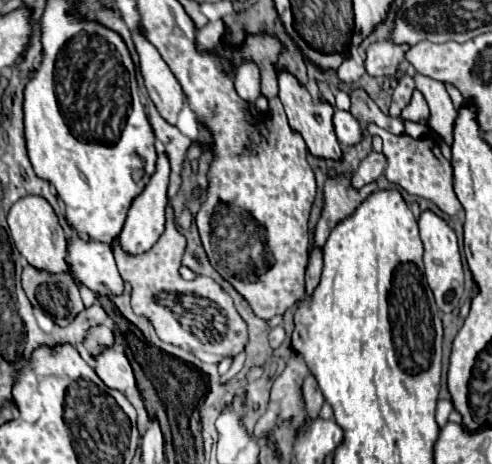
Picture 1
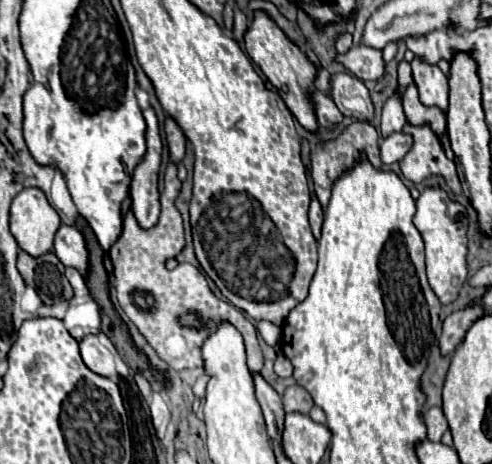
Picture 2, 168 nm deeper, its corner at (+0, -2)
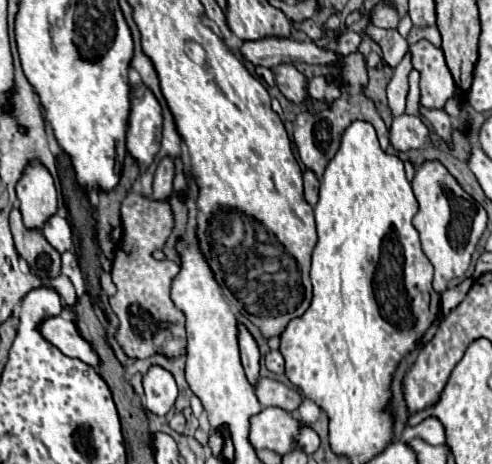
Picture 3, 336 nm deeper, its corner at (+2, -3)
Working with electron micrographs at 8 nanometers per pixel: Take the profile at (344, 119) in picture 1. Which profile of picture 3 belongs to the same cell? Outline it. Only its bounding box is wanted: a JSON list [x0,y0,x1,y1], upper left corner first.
[271,65,307,103]

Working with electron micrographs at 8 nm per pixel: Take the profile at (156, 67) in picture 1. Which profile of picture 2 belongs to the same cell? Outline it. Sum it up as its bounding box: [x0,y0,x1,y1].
[165,116,185,160]

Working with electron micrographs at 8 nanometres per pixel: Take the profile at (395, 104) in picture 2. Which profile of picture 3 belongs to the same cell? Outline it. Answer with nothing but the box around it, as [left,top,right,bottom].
[387,51,413,115]

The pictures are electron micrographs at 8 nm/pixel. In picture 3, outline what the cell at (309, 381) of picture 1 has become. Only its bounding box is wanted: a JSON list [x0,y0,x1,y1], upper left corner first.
[255,377,301,413]

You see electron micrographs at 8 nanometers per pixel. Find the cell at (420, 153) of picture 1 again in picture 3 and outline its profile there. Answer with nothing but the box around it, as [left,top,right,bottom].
[407,69,421,115]

